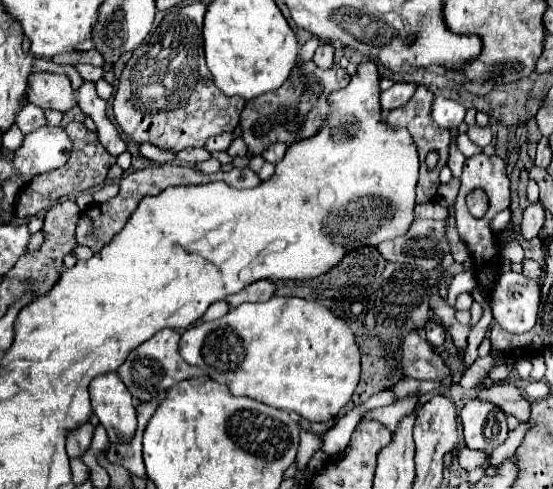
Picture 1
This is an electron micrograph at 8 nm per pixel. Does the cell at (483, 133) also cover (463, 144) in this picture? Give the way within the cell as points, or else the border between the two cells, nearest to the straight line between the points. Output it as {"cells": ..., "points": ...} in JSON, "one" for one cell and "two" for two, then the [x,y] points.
{"cells":"two","points":[[467,133],[469,135],[469,138],[482,149]]}

